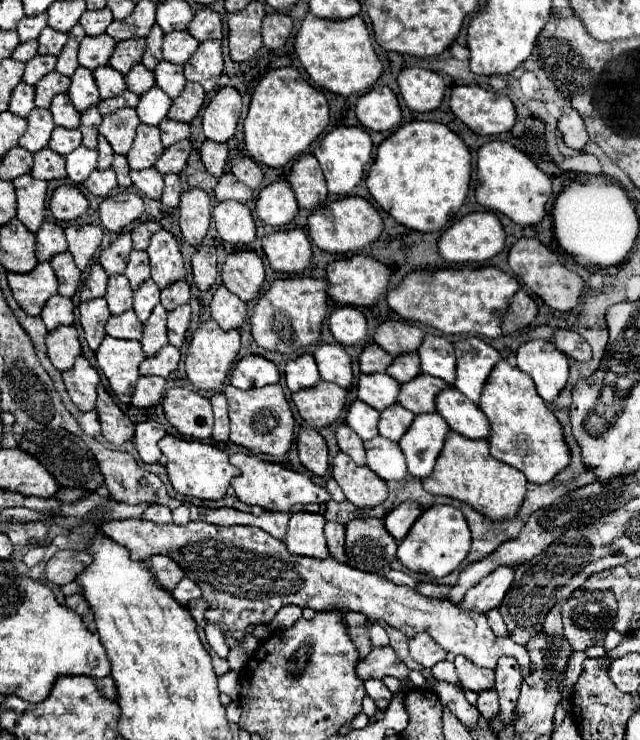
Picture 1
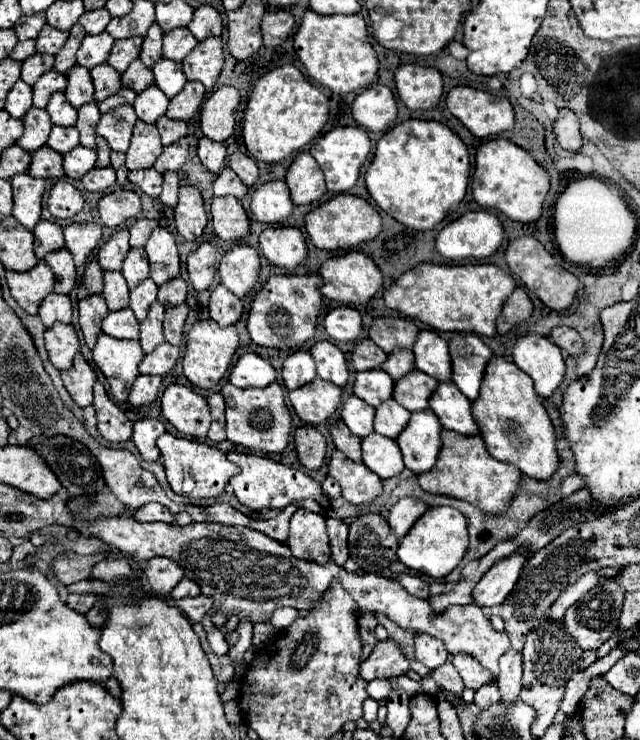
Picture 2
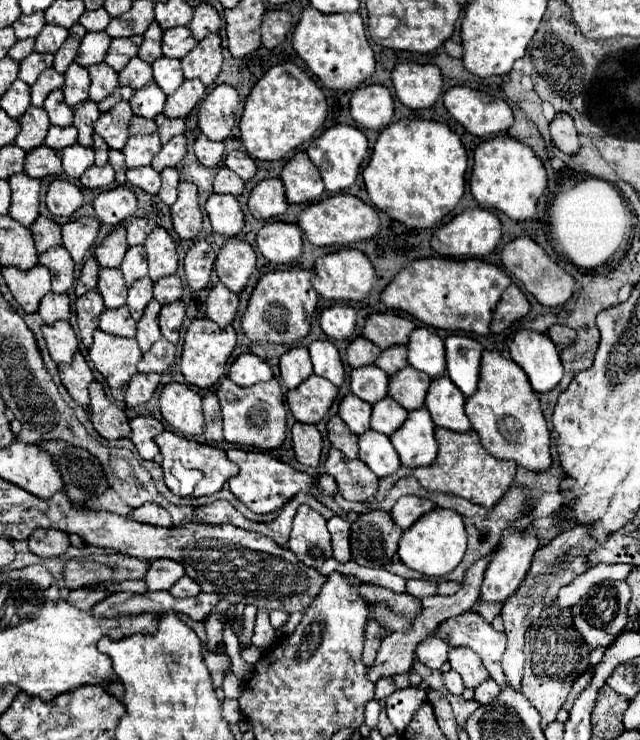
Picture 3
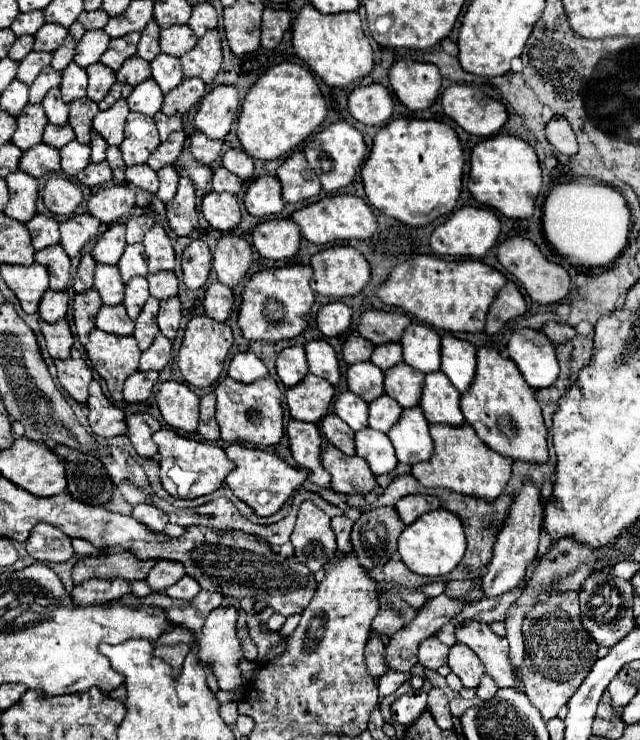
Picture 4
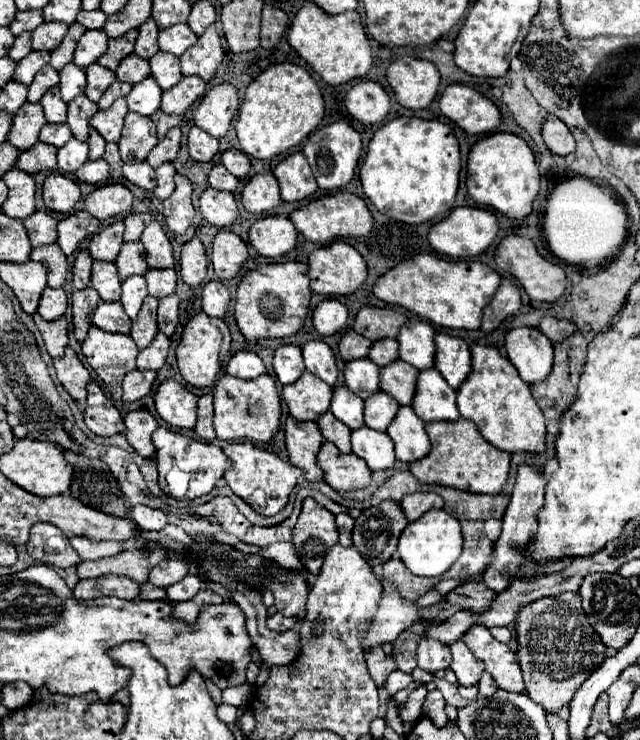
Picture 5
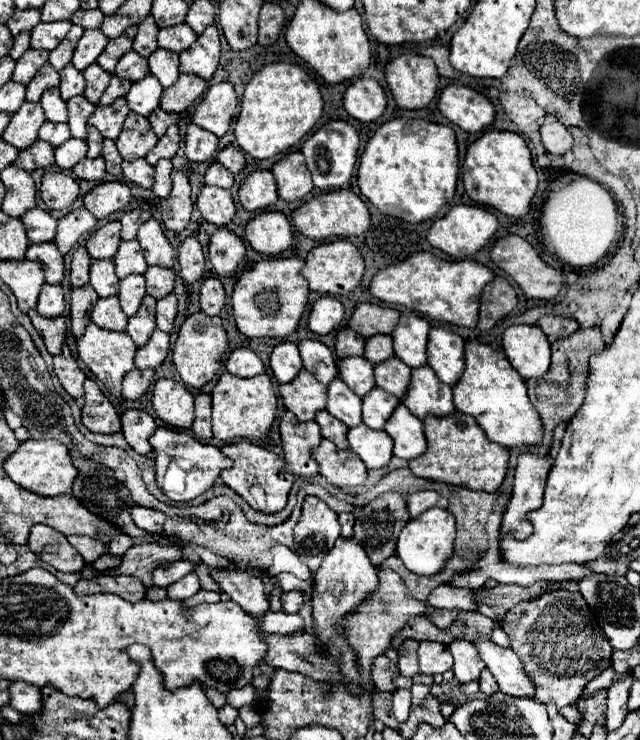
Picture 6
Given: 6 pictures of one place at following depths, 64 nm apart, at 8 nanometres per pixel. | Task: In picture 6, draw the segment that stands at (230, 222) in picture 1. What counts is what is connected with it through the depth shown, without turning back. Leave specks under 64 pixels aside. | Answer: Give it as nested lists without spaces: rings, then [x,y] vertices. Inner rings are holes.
[[[204,186],[196,198],[196,206],[202,218],[214,226],[228,224],[236,214],[230,190],[220,186]]]

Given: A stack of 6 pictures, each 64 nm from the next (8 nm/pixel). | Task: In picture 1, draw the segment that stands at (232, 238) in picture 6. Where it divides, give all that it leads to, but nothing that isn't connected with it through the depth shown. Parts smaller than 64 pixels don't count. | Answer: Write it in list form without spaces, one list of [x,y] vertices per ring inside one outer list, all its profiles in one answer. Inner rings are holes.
[[[254,250],[232,252],[222,264],[222,282],[240,300],[254,300],[264,286],[264,264]]]

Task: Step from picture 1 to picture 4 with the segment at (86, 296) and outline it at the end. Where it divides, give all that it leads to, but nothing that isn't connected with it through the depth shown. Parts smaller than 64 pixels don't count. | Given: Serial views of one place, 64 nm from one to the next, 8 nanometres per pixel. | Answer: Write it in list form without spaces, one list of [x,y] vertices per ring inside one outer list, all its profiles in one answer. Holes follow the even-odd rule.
[[[82,254],[80,266],[78,266],[76,278],[74,278],[74,290],[76,290],[76,292],[84,292],[84,290],[92,288],[94,268],[96,268],[96,260],[94,260],[90,254]]]

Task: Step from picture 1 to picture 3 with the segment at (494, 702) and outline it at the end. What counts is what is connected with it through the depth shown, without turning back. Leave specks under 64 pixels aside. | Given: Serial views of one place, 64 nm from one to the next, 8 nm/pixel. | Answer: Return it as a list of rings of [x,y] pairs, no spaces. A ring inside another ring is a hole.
[[[488,678],[488,680],[484,680],[484,682],[476,688],[474,700],[478,700],[480,704],[490,704],[490,702],[496,698],[498,692],[500,692],[500,686],[498,686],[492,678]]]

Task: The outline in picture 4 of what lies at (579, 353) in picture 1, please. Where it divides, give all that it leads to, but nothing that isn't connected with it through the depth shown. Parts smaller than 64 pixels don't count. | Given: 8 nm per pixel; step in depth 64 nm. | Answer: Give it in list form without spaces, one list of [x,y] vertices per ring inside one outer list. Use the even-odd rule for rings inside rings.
[[[554,320],[546,322],[546,324],[542,326],[542,330],[544,330],[544,334],[546,334],[554,344],[562,344],[564,340],[572,340],[572,338],[576,336],[576,330],[574,330],[572,326],[560,324],[560,322],[554,322]]]

